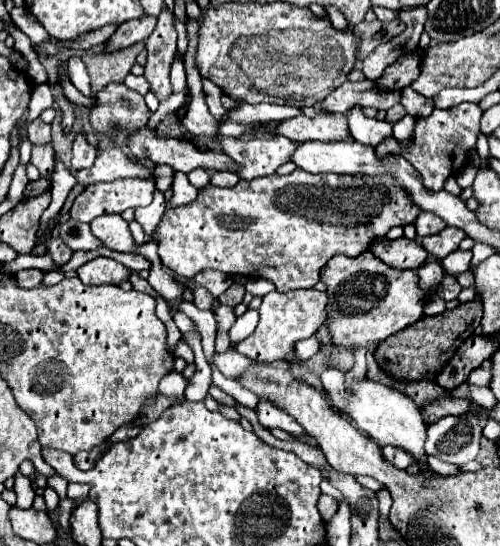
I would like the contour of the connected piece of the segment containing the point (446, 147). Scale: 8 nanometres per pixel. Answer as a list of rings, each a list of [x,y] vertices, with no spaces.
[[[463,102],[447,110],[435,108],[431,116],[417,118],[415,134],[409,140],[407,146],[401,146],[393,136],[389,136],[385,142],[377,146],[379,156],[383,154],[401,154],[405,156],[421,174],[425,188],[431,190],[443,190],[443,182],[449,176],[455,176],[461,166],[465,166],[465,152],[475,148],[477,134],[479,134],[479,120],[481,120],[481,108],[479,104]]]

